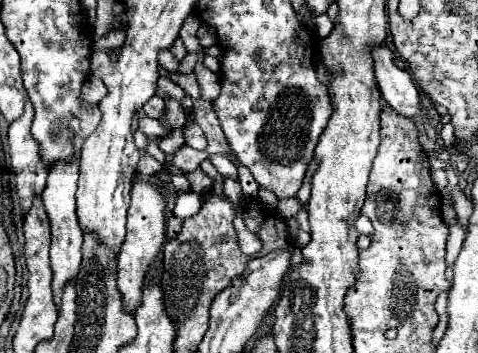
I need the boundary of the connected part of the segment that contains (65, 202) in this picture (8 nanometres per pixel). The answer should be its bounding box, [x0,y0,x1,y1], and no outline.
[42,159,82,307]

